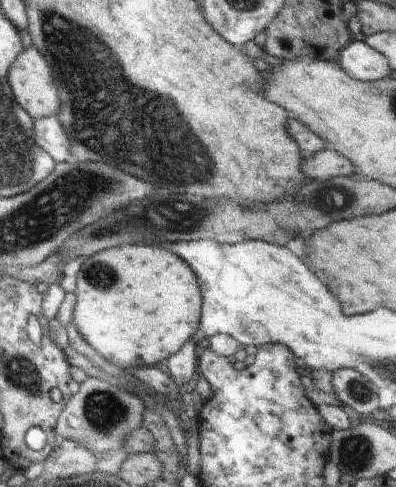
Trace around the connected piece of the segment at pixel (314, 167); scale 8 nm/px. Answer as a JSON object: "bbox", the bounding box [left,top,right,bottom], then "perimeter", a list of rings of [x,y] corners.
{"bbox":[303,149,356,178],"perimeter":[[[333,149],[321,150],[321,152],[313,154],[313,158],[305,160],[303,172],[309,178],[315,178],[315,176],[323,178],[325,174],[332,177],[356,175],[353,164]]]}

